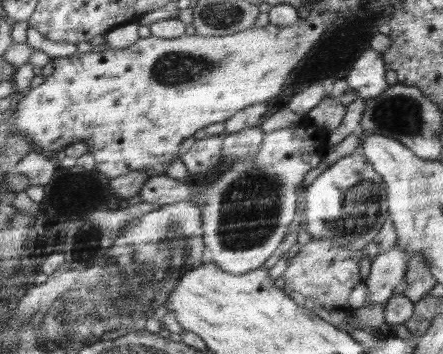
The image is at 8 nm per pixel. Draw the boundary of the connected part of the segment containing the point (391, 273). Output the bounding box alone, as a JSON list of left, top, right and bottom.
[363,244,408,305]

